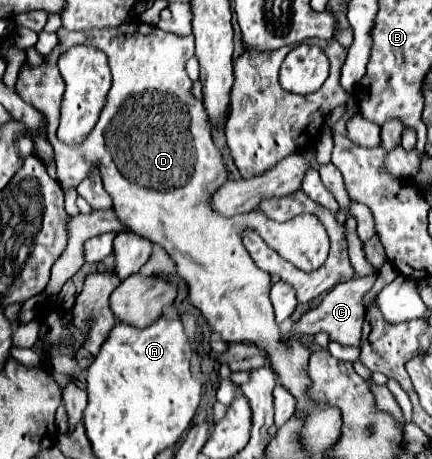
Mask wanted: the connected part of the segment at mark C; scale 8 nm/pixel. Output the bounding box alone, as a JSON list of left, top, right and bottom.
[290,275,378,345]

